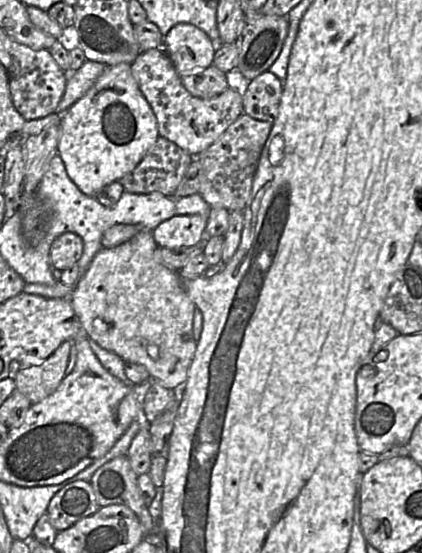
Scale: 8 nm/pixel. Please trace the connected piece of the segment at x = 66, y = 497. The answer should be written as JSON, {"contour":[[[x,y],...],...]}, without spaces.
{"contour":[[[72,482],[51,499],[46,513],[57,532],[68,529],[75,523],[96,513],[99,508],[91,482]]]}

